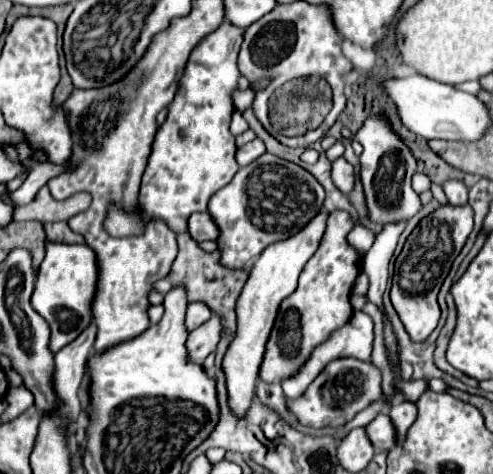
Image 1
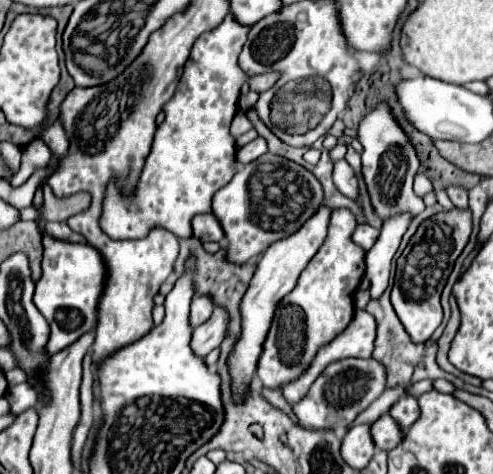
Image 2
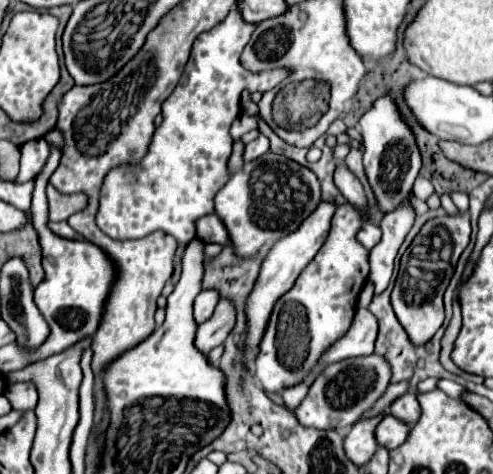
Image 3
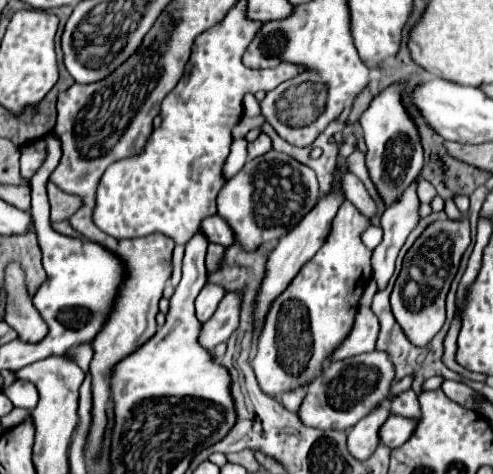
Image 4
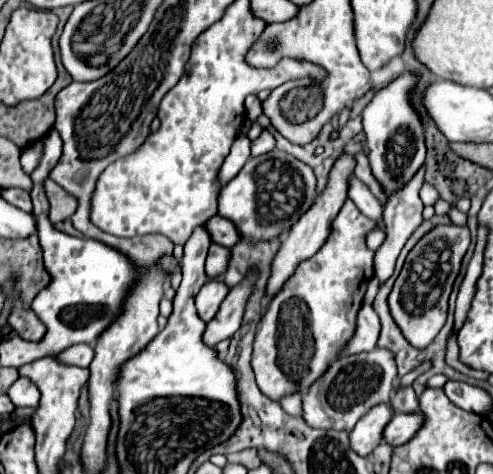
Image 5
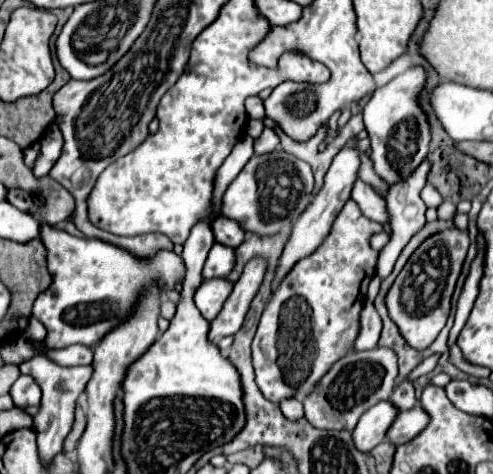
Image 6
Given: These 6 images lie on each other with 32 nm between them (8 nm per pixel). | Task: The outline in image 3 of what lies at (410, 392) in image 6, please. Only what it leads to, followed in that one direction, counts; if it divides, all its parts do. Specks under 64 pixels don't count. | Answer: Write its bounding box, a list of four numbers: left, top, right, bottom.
[390,392,420,426]

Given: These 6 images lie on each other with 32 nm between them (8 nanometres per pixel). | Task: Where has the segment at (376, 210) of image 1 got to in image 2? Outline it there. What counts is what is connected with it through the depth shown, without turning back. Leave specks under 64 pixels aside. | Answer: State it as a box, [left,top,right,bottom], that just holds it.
[356,102,424,220]

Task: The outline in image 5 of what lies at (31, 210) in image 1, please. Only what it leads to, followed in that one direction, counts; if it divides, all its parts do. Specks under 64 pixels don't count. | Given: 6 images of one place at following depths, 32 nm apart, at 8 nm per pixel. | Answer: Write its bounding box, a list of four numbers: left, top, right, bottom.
[48,178,76,222]

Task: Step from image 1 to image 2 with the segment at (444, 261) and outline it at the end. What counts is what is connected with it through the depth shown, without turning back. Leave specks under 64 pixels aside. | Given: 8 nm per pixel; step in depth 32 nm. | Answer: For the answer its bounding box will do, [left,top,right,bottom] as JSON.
[392,208,472,342]

